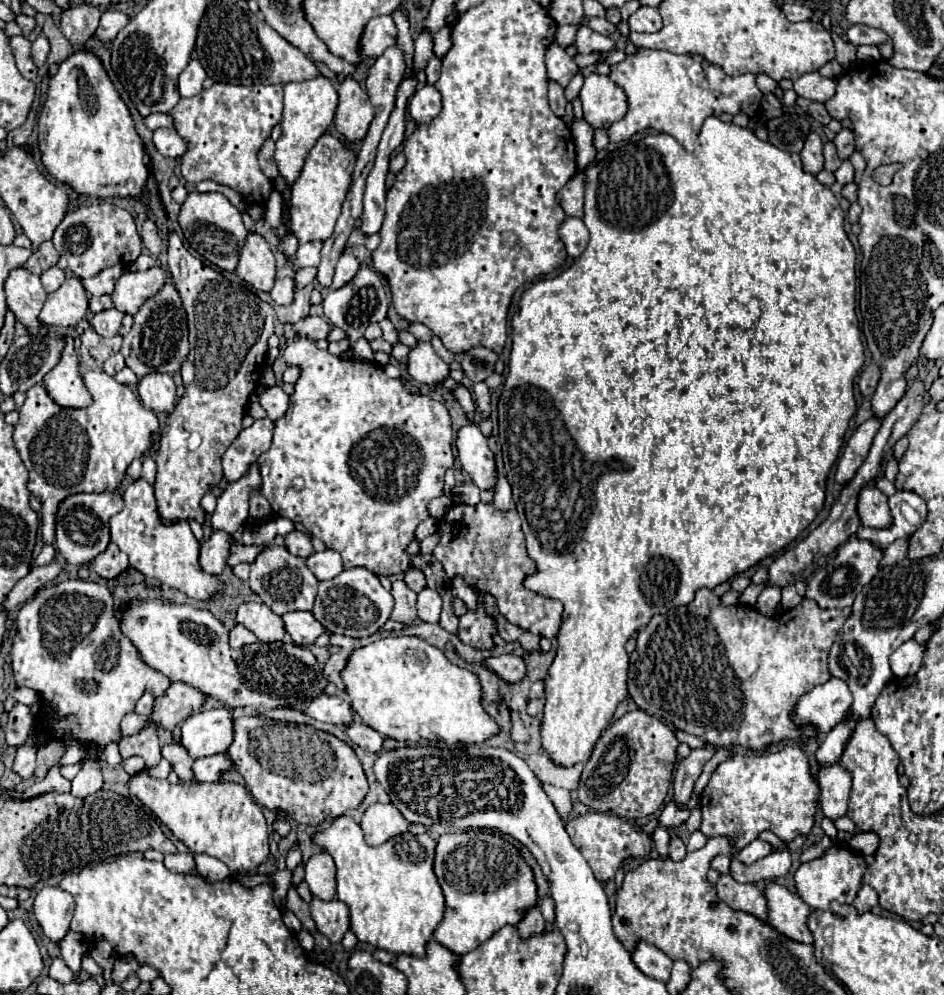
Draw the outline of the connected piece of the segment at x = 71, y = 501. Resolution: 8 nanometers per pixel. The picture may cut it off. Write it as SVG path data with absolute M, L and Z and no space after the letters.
M113 490L113 492L93 492L93 494L75 494L75 496L67 496L67 500L63 500L59 504L57 510L57 530L55 530L55 546L59 550L59 554L73 566L83 566L89 564L97 554L101 554L107 544L109 544L109 518L117 512L123 510L123 496L121 490Z

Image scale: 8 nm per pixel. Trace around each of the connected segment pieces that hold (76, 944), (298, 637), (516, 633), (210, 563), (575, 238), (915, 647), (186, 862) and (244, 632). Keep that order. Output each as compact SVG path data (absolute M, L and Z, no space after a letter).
M69 930L69 934L63 938L63 942L59 946L61 946L61 958L65 960L65 964L71 968L73 974L79 974L81 954L87 952L87 948L89 948L87 940L81 934Z
M287 612L281 616L285 624L285 632L293 638L297 646L307 646L317 640L325 632L325 628L315 620L311 612Z
M499 618L499 622L497 622L497 630L499 630L499 636L501 636L505 642L519 642L519 638L521 638L521 634L523 634L523 630L521 630L519 626L513 626L513 624L509 624L509 622L503 620L503 618Z
M213 532L209 540L201 544L201 554L199 554L199 564L207 574L221 574L225 568L225 560L229 556L229 542L231 536L225 532Z
M565 218L559 226L559 236L571 258L577 258L589 242L589 232L581 218Z
M909 640L905 644L901 644L889 658L891 670L897 678L905 678L905 676L913 676L919 666L921 666L921 658L923 658L923 650L925 646L917 644L915 640Z
M165 854L165 866L175 870L175 872L197 872L195 870L195 862L193 862L193 854Z
M235 626L231 632L229 632L229 644L231 648L243 648L247 644L255 644L257 638L253 632L249 632L245 626Z

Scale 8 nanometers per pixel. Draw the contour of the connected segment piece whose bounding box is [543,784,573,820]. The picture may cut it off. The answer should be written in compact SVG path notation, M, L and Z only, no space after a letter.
M543 784L543 790L547 796L551 798L551 802L555 804L557 812L561 814L561 818L567 820L569 812L573 809L571 793L563 788L555 788L555 786L551 786L551 784Z

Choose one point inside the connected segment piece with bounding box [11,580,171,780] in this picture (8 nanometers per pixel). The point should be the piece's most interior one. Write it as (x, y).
(68, 648)

